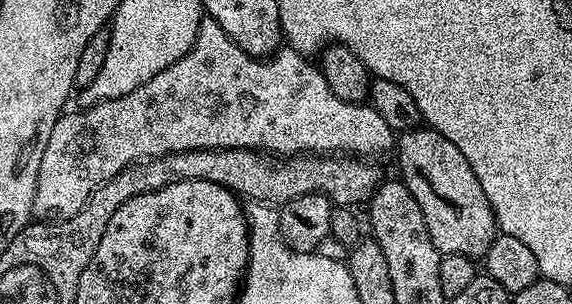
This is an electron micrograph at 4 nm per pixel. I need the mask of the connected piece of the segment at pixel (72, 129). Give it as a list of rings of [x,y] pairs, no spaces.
[[[202,17],[195,44],[178,62],[171,64],[171,68],[163,68],[163,72],[151,76],[151,80],[147,80],[147,84],[135,88],[135,92],[127,92],[127,96],[112,98],[94,106],[77,108],[74,114],[62,113],[55,128],[51,128],[51,140],[47,140],[47,148],[43,148],[43,160],[39,164],[39,180],[33,197],[33,218],[43,222],[67,220],[71,216],[75,216],[75,212],[82,210],[89,203],[89,198],[95,192],[95,188],[103,185],[107,180],[111,180],[111,176],[115,176],[115,172],[123,172],[123,168],[127,168],[133,162],[140,162],[142,158],[158,158],[161,154],[174,154],[188,150],[243,148],[244,150],[260,150],[269,154],[273,154],[271,152],[283,154],[281,156],[298,156],[305,153],[329,156],[336,152],[341,156],[356,156],[373,160],[376,159],[376,154],[385,154],[388,150],[390,153],[395,146],[395,131],[387,124],[387,120],[383,120],[383,116],[379,116],[376,106],[365,102],[339,100],[339,96],[335,96],[335,92],[331,92],[331,88],[327,88],[327,80],[321,75],[320,65],[313,63],[312,66],[309,62],[312,61],[308,57],[292,48],[278,49],[277,53],[268,60],[252,58],[243,48],[239,48],[239,44],[235,44],[235,40],[231,40],[231,36],[227,36],[227,32],[223,32],[223,28],[219,28],[219,24],[215,24],[213,18]]]

